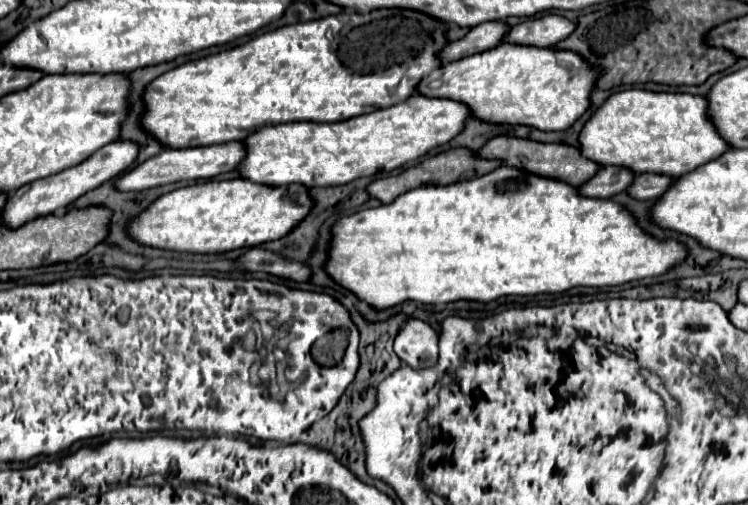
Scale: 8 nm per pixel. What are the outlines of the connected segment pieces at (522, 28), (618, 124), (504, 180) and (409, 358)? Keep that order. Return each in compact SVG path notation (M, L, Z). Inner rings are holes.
M546 14L542 18L526 20L526 22L514 26L506 34L504 42L548 48L548 46L556 46L558 42L568 38L568 34L572 34L574 28L576 28L576 22L570 22L568 18L558 16L558 14Z
M642 88L616 92L598 108L598 112L586 122L586 126L580 132L580 150L588 158L598 160L602 166L608 166L608 164L628 166L638 174L656 172L656 174L668 174L668 176L684 176L696 170L698 166L720 158L730 148L732 146L718 132L718 128L714 126L708 114L708 100L704 96L686 94L686 92L672 94L672 92L650 92Z
M500 166L500 168L492 170L490 174L484 174L484 176L472 178L472 180L460 180L460 182L448 184L448 186L414 188L414 190L398 196L392 204L368 208L368 210L362 210L358 214L338 220L336 226L332 228L332 232L334 232L332 250L330 250L330 260L326 264L328 274L338 284L342 284L350 292L354 292L358 298L366 300L368 304L372 304L376 308L390 308L390 306L396 306L404 300L418 300L418 302L426 302L426 304L446 304L446 302L462 300L462 298L490 302L490 300L496 300L500 296L510 296L510 294L530 296L530 294L540 294L540 292L546 292L546 294L564 292L574 286L618 286L618 284L632 282L632 280L662 276L662 274L670 272L672 268L676 268L678 264L682 264L690 254L686 244L676 238L660 240L660 238L644 232L642 226L638 224L636 216L626 206L622 206L610 198L586 198L580 194L578 188L574 188L572 184L568 184L564 180L538 176L538 174L526 172L516 166Z
M408 318L398 330L398 336L394 340L394 352L408 366L432 366L438 358L438 334L424 320Z

